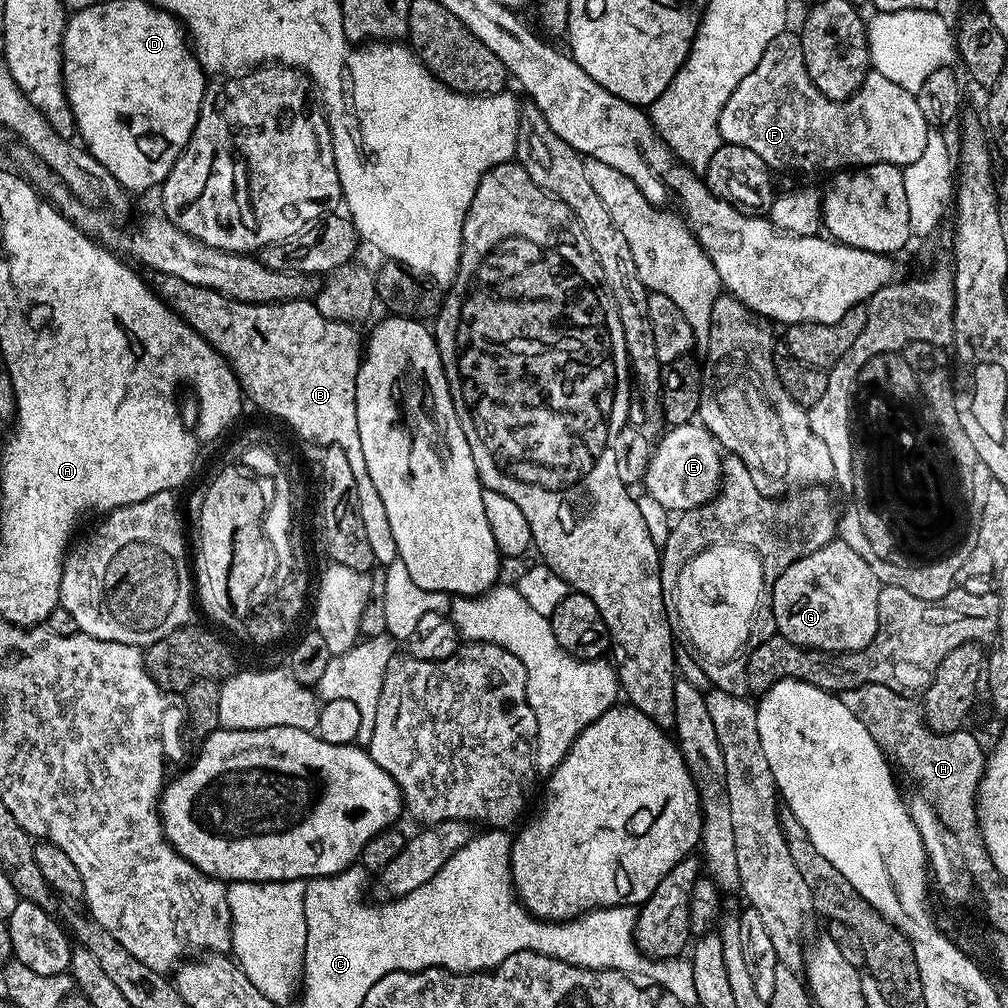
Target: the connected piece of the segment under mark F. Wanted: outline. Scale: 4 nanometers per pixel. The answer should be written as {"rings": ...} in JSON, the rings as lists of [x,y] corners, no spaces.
{"rings":[[[792,30],[780,32],[778,38],[766,46],[766,54],[762,54],[758,66],[746,74],[742,82],[738,82],[738,90],[730,94],[720,115],[720,139],[723,143],[746,146],[754,150],[754,154],[758,154],[758,158],[762,158],[769,168],[789,168],[792,172],[812,172],[817,168],[820,172],[835,173],[837,170],[855,170],[876,163],[905,166],[921,157],[926,149],[929,131],[930,126],[926,118],[922,118],[922,110],[918,110],[915,95],[890,82],[890,78],[882,78],[882,74],[875,70],[869,71],[863,86],[850,99],[826,98],[826,94],[814,86],[806,70],[802,42]]]}

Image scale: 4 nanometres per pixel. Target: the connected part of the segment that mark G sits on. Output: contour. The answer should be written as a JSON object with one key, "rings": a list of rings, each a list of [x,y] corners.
{"rings":[[[834,538],[826,546],[798,558],[782,574],[770,584],[770,595],[773,602],[774,619],[777,623],[777,633],[786,637],[803,648],[812,648],[816,652],[830,652],[843,654],[857,652],[874,638],[878,630],[878,594],[881,585],[878,578],[874,578],[874,570],[866,566],[866,558],[862,554],[854,554],[850,546],[839,538]]]}

